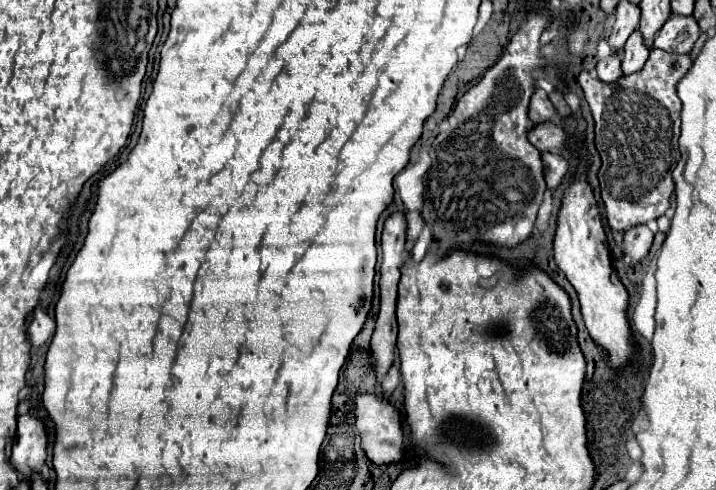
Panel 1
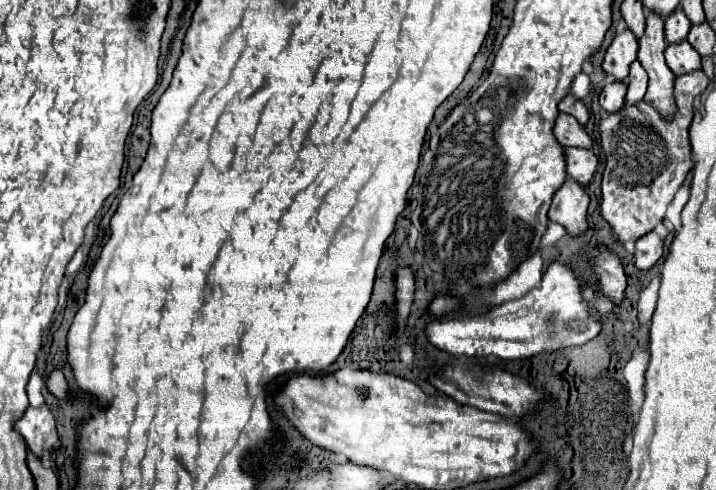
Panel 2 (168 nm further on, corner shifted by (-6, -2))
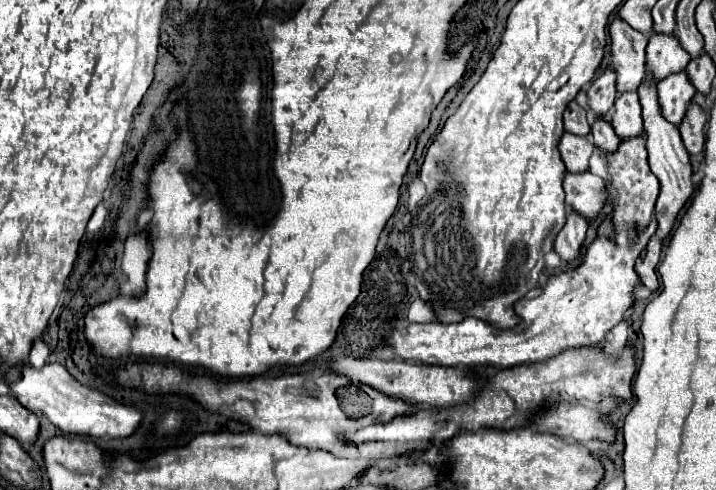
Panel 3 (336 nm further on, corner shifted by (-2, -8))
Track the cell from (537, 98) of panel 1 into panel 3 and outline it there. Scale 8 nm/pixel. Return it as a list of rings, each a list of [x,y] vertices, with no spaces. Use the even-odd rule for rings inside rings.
[[[564,133],[560,139],[560,153],[566,169],[570,173],[582,173],[588,169],[588,161],[592,157],[594,145],[586,141],[586,137]]]

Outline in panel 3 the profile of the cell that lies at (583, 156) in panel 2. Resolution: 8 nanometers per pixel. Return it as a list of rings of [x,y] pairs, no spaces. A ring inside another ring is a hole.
[[[590,171],[586,173],[566,173],[564,191],[568,209],[584,217],[588,223],[598,219],[604,205],[608,203],[608,195],[604,191],[604,181]]]

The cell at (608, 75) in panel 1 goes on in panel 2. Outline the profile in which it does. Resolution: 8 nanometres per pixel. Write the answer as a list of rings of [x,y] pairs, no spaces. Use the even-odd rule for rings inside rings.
[[[610,81],[600,93],[600,105],[606,111],[618,111],[624,105],[626,97],[626,83],[624,81]]]

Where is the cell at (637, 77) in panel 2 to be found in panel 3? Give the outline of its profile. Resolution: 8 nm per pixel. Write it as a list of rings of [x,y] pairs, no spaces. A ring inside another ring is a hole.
[[[624,93],[614,103],[616,111],[612,117],[614,131],[620,139],[632,139],[644,135],[644,123],[642,123],[642,111],[640,101],[636,93]]]

